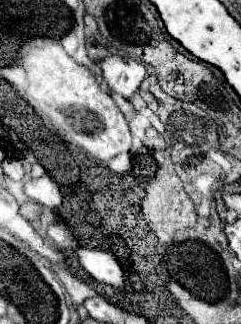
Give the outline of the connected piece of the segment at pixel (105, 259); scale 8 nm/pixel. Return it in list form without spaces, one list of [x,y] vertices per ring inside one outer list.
[[[81,247],[77,251],[81,267],[99,283],[107,283],[115,289],[125,289],[125,279],[123,271],[117,271],[117,265],[113,265],[113,255],[97,249],[87,249]]]

